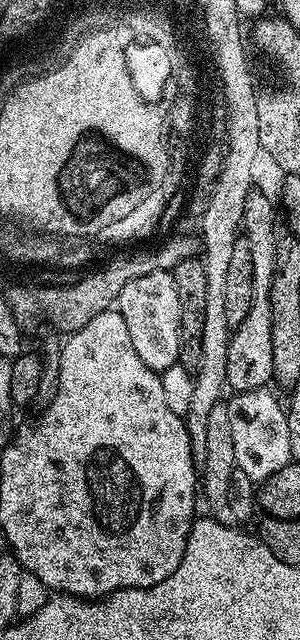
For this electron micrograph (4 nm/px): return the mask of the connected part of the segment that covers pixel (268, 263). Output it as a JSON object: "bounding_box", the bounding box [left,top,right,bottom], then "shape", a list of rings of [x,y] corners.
{"bounding_box":[226,189,278,393],"shape":[[[252,189],[244,201],[242,216],[242,237],[252,260],[252,306],[244,322],[235,326],[231,334],[226,368],[227,386],[236,393],[267,386],[273,380],[271,287],[278,246],[275,223],[276,213],[269,197],[258,189]]]}

